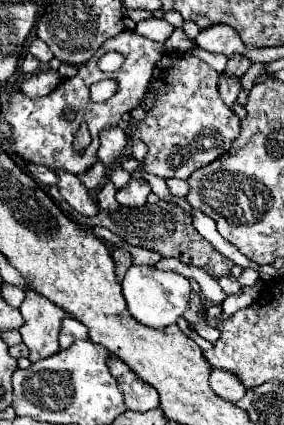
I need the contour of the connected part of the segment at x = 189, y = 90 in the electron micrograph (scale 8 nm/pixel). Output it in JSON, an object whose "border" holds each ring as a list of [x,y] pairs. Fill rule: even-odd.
{"border":[[[190,52],[166,54],[154,70],[150,88],[158,92],[158,102],[148,118],[142,122],[120,122],[120,128],[142,140],[148,146],[144,158],[144,172],[160,178],[182,178],[186,180],[194,170],[208,166],[232,148],[232,142],[240,134],[238,116],[222,102],[218,94],[220,74],[192,56]]]}

